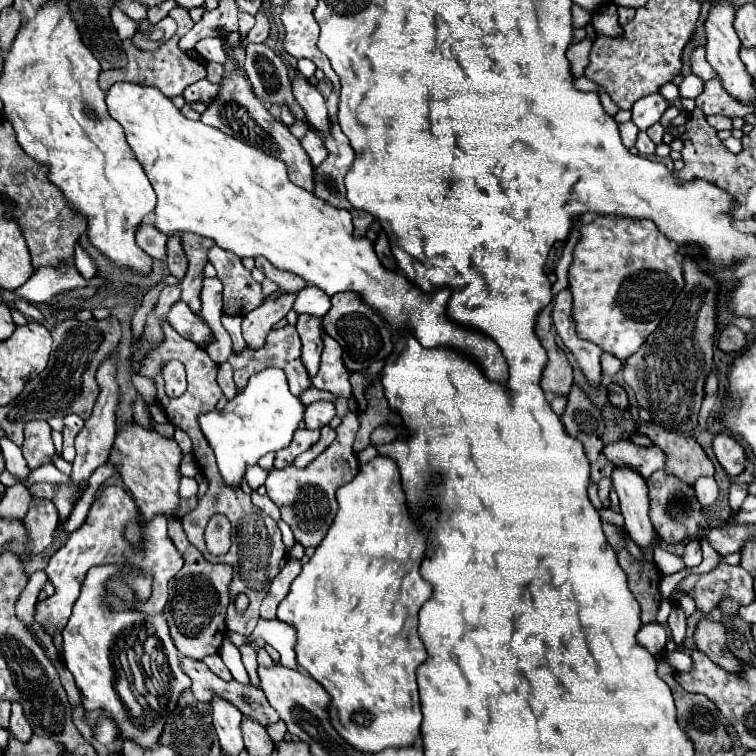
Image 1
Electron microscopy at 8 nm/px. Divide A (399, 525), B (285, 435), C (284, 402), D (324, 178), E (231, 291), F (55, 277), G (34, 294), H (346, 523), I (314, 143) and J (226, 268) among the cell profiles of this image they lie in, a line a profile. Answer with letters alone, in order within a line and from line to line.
A H
B C
D
E J
F G
I

